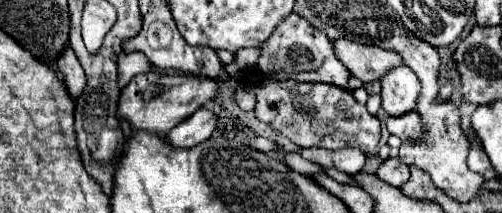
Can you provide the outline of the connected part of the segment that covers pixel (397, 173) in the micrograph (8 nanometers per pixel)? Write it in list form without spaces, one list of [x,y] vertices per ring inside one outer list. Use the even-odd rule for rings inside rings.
[[[388,158],[386,162],[380,164],[380,168],[376,170],[376,176],[380,180],[384,180],[390,186],[400,188],[408,178],[410,178],[410,170],[406,164],[402,164],[398,158]]]

